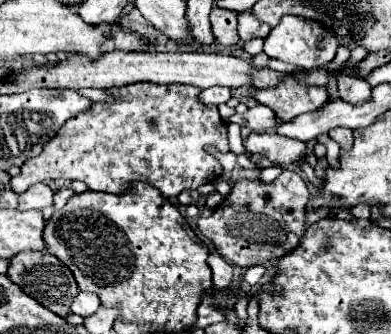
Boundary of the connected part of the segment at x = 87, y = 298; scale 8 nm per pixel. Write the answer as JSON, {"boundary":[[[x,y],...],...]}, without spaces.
{"boundary":[[[78,292],[78,296],[74,298],[70,308],[72,308],[74,314],[86,318],[86,316],[94,314],[100,308],[100,300],[98,300],[98,296],[94,292]]]}

